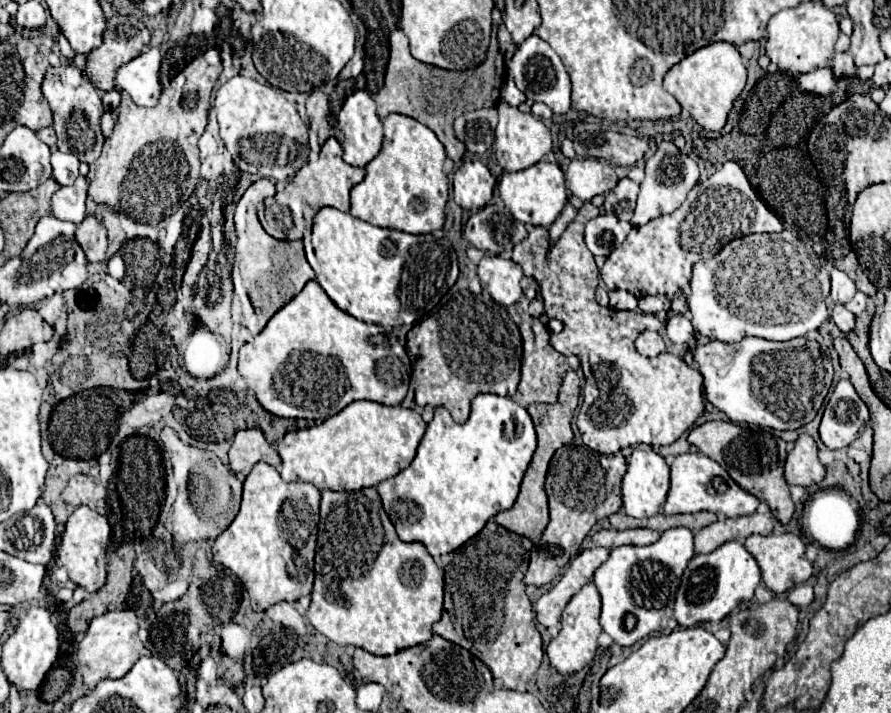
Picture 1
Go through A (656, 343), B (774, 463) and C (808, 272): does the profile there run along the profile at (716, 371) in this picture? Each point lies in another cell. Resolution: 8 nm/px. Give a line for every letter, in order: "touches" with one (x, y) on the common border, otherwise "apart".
A: apart
B: touches (748, 424)
C: touches (753, 336)

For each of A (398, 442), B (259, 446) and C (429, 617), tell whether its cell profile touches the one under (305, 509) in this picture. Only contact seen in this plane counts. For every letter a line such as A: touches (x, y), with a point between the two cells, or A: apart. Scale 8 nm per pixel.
A: touches (297, 481)
B: touches (262, 461)
C: touches (315, 543)

